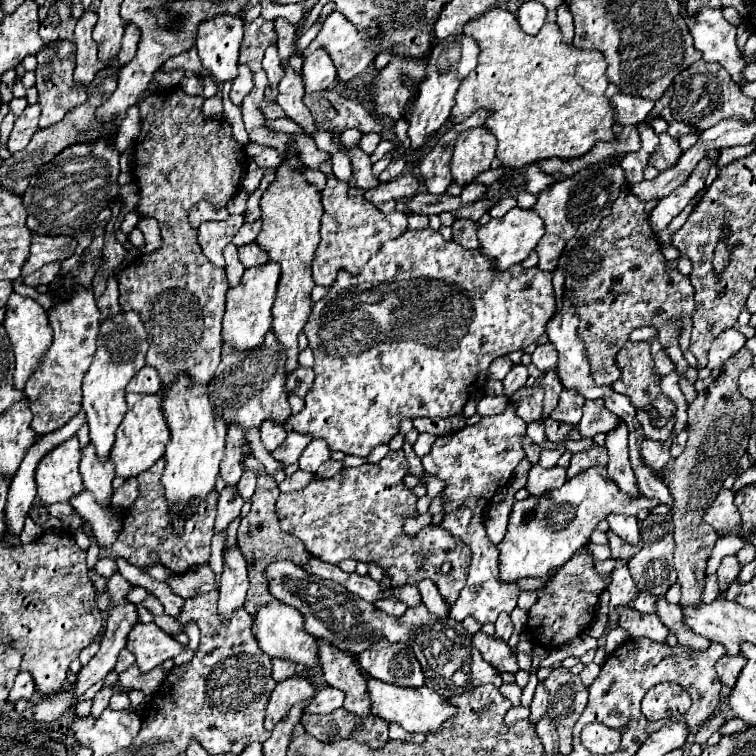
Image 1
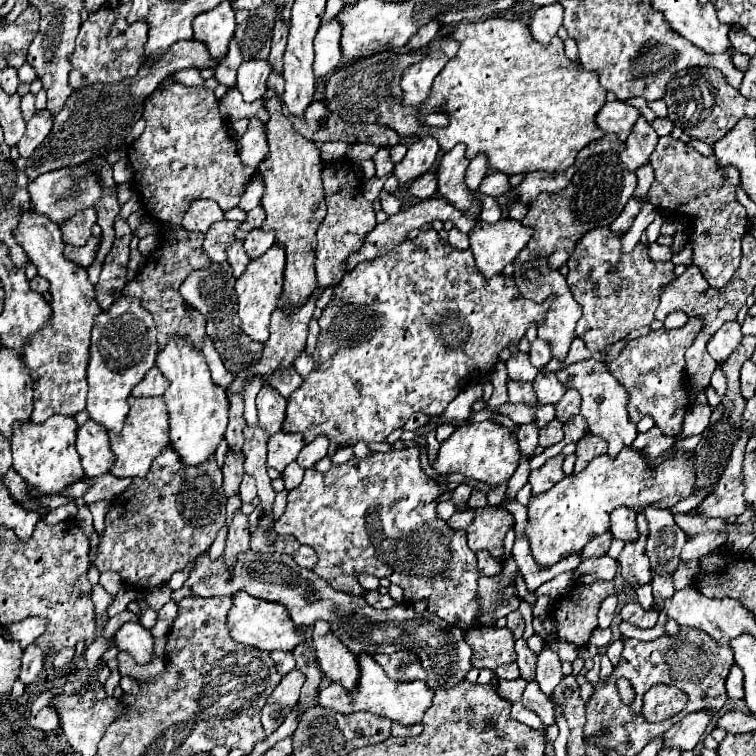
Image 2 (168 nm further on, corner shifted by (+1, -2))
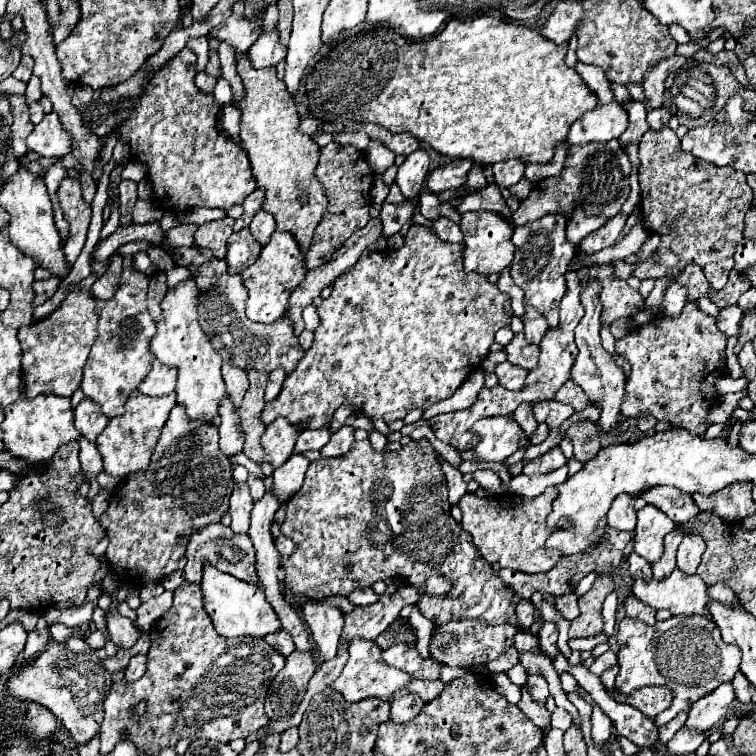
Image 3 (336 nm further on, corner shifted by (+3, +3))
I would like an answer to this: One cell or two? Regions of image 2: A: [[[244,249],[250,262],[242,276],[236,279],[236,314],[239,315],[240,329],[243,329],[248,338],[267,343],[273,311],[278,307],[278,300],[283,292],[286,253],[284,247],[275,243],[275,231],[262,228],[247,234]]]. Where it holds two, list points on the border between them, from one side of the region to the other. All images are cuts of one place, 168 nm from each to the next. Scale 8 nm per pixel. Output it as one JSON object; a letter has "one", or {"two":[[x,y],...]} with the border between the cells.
{"A":{"two":[[276,243],[259,257],[250,260]]}}

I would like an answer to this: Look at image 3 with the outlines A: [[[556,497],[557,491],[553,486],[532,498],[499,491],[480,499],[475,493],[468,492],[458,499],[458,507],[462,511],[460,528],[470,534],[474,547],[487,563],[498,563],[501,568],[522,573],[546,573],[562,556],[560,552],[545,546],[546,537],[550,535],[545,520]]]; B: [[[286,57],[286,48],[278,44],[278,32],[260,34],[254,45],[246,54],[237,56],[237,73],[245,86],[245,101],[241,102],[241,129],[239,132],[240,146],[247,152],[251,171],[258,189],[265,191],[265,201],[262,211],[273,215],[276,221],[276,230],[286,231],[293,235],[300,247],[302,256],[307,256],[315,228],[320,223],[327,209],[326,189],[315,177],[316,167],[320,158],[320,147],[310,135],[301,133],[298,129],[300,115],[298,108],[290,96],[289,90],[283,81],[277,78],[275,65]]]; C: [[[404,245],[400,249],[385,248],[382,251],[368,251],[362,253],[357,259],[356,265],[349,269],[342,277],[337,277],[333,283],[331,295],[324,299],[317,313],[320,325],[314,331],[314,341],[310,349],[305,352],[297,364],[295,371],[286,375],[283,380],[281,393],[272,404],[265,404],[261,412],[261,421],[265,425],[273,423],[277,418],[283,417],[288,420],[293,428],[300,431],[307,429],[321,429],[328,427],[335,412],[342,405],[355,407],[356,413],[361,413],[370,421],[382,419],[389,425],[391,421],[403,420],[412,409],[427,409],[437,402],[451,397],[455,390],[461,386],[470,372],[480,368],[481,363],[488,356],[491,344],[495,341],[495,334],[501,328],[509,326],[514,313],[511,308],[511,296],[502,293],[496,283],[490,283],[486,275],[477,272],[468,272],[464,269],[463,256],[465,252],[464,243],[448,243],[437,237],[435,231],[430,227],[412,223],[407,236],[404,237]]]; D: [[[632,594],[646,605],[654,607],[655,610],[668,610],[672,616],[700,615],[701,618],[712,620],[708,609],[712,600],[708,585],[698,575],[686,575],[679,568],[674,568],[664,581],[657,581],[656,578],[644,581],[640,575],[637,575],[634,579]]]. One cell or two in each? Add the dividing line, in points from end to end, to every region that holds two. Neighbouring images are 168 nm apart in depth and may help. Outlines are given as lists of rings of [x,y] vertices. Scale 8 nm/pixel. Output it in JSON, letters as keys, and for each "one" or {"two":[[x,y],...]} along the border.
{"A":"one","B":{"two":[[246,54],[246,58],[254,68],[274,66]]},"C":"one","D":"one"}

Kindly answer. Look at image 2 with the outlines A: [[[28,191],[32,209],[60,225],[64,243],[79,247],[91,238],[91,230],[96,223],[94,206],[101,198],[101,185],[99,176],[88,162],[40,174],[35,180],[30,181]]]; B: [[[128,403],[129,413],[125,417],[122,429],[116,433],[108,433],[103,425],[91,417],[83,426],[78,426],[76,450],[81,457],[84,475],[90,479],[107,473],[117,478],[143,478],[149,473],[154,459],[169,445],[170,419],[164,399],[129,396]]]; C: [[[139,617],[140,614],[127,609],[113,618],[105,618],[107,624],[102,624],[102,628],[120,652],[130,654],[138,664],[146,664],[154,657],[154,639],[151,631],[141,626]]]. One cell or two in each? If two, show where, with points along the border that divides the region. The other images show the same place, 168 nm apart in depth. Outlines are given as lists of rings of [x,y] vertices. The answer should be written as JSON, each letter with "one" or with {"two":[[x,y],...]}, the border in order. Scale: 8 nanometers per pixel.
{"A":{"two":[[93,207],[79,209],[61,225]]},"B":{"two":[[108,433],[108,442],[114,458],[108,472]]},"C":{"two":[[138,623],[126,621],[114,633],[112,639]]}}

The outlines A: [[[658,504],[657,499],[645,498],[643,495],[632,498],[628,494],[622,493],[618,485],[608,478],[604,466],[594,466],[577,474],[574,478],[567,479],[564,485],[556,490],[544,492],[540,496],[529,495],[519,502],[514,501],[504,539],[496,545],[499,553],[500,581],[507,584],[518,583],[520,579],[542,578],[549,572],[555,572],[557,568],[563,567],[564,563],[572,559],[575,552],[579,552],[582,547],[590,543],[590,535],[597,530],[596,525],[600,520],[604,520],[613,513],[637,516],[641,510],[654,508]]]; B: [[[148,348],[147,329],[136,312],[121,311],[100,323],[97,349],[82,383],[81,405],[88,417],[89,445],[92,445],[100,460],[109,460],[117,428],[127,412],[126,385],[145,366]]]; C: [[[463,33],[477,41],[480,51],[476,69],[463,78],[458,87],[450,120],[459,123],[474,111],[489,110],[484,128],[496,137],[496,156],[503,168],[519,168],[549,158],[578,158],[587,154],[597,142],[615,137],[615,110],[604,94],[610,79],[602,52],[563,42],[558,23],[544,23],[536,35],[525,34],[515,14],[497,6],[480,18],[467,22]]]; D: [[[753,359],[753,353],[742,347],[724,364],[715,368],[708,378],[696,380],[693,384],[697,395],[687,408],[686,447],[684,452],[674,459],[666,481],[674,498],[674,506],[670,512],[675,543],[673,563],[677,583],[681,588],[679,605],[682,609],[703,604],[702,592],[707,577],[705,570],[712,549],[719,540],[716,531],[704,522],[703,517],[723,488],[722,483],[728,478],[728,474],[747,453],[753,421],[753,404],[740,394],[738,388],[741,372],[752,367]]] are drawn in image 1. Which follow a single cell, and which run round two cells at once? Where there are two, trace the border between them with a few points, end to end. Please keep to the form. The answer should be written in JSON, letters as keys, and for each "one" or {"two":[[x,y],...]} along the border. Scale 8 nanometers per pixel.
{"A":"one","B":"one","C":"one","D":"one"}

